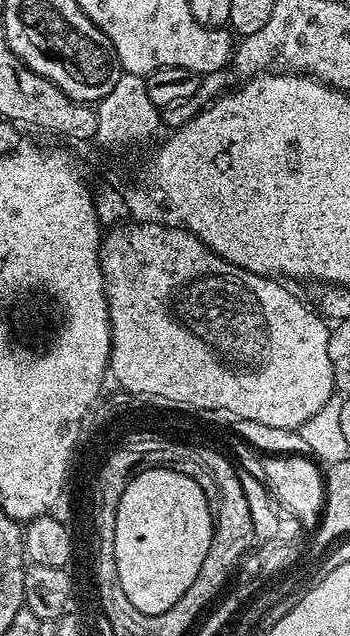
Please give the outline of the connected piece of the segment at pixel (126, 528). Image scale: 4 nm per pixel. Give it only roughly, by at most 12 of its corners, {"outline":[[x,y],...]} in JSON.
{"outline":[[150,464],[120,496],[116,572],[145,614],[200,572],[216,518],[184,472]]}

